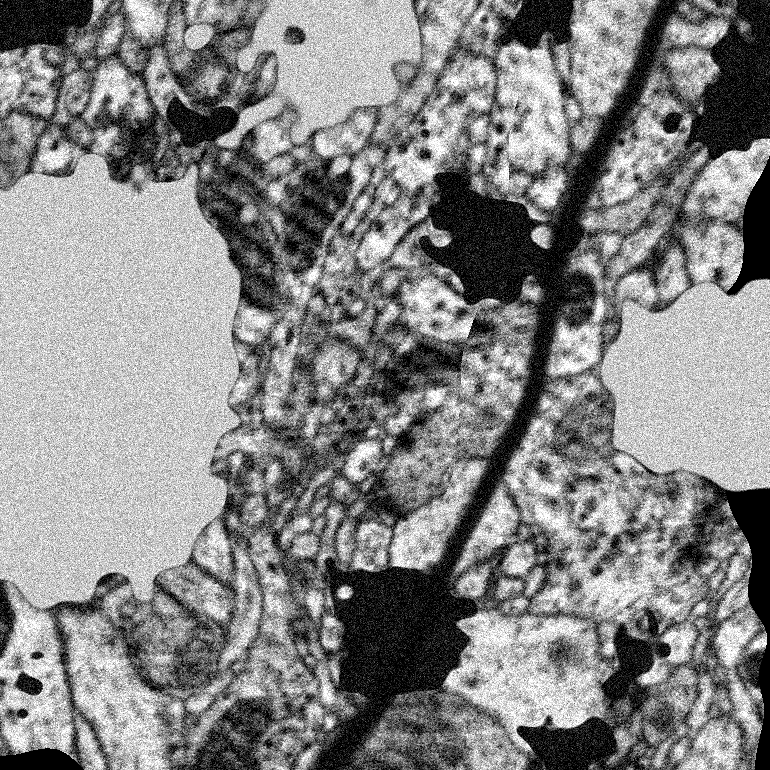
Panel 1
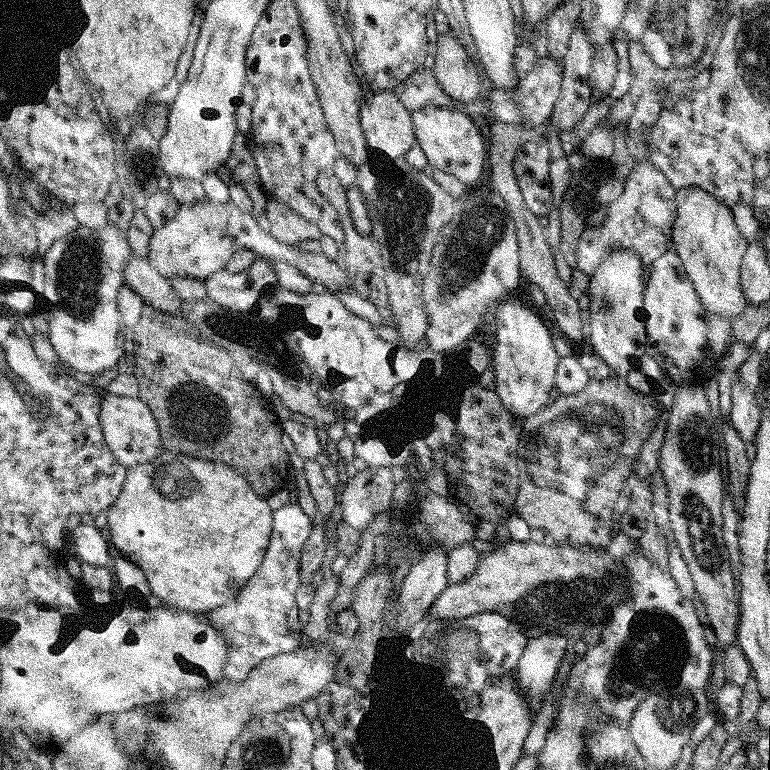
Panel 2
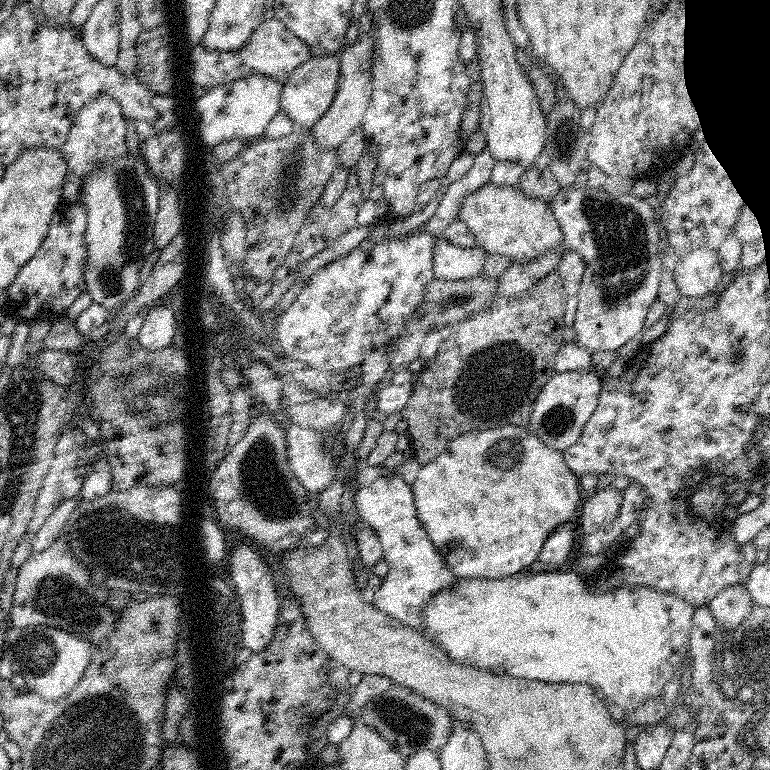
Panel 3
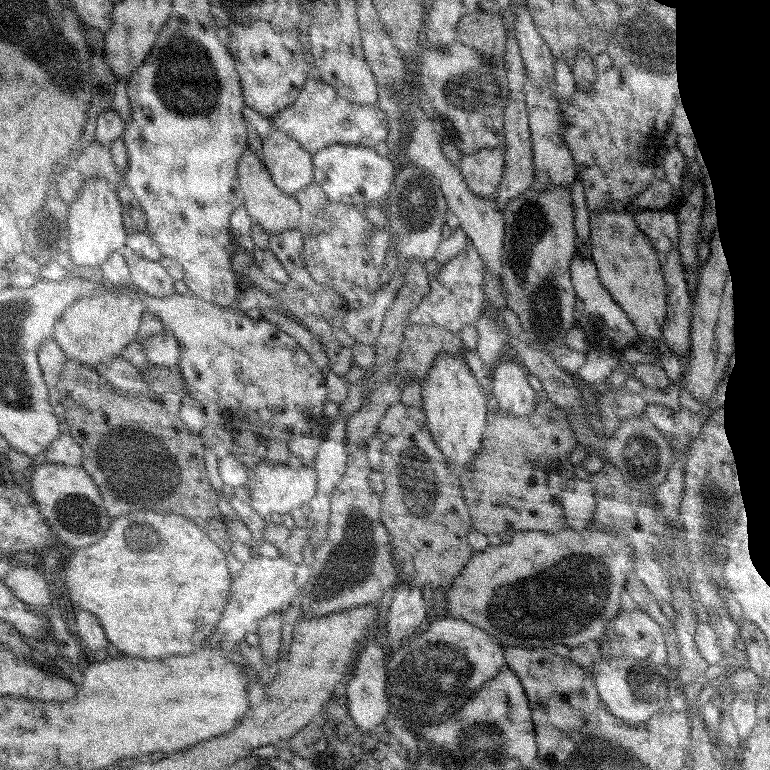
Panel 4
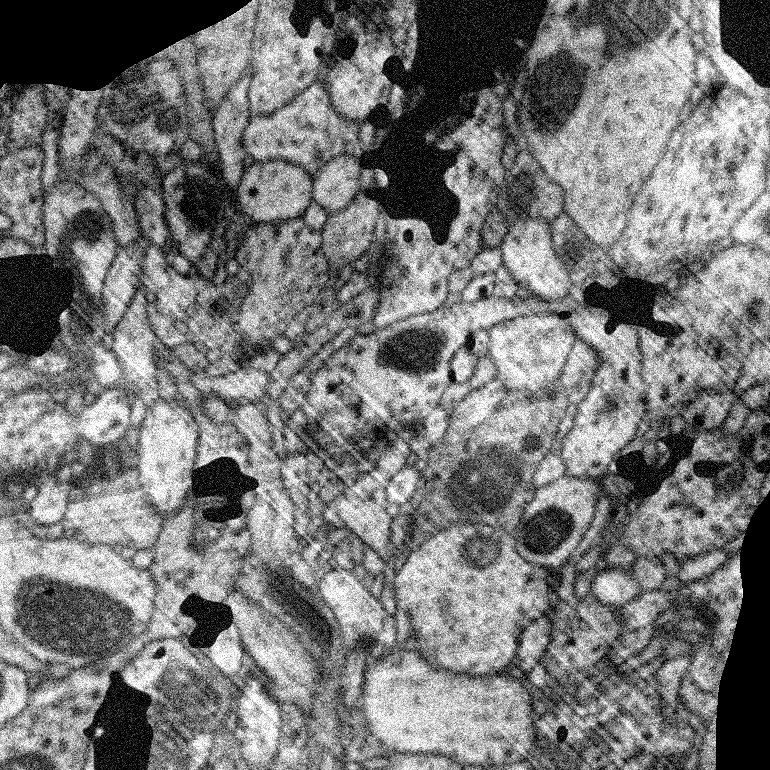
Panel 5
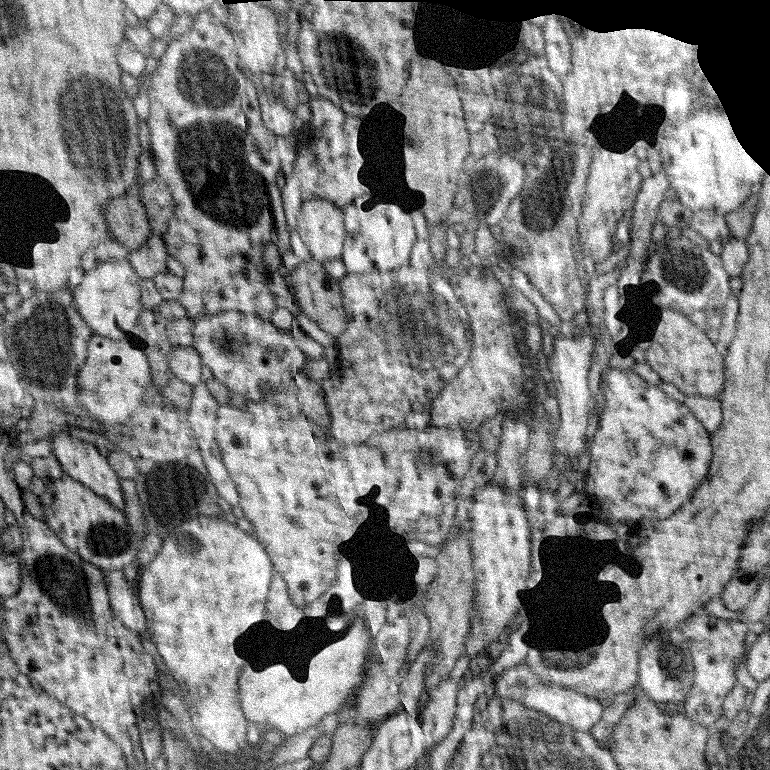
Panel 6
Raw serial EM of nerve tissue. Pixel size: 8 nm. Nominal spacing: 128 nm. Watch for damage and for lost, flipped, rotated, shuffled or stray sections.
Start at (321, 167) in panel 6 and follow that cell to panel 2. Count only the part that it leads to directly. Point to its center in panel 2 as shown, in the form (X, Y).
(531, 102)

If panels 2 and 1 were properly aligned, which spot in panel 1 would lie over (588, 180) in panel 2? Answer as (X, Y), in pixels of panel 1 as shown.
(126, 140)

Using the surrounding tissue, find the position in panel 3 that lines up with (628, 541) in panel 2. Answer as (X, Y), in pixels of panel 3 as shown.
(94, 489)

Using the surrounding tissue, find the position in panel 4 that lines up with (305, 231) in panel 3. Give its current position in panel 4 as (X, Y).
(301, 299)

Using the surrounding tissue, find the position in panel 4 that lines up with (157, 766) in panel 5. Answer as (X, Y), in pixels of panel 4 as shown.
(467, 751)

